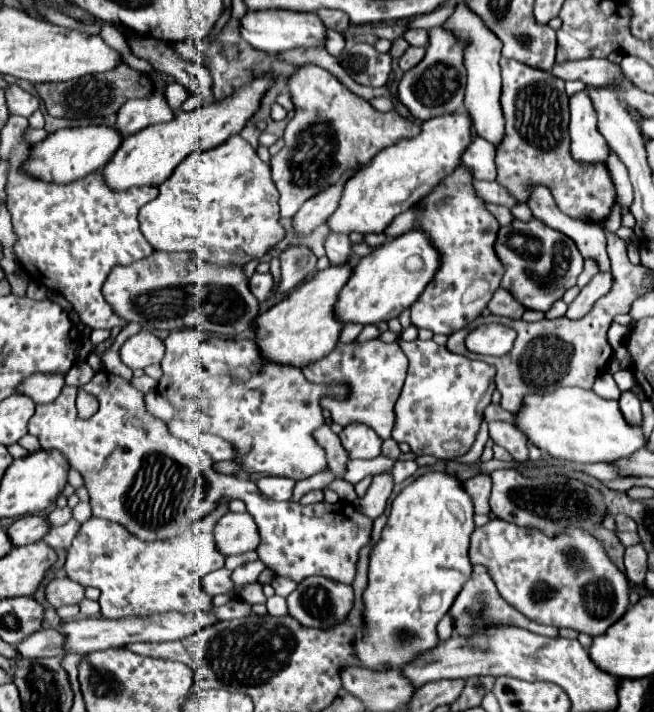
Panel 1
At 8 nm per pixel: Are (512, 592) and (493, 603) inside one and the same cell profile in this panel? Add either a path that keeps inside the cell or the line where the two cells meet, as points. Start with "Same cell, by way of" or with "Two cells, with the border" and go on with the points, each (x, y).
Two cells, with the border (472, 565), (485, 566), (499, 594), (513, 608), (519, 610), (521, 614), (530, 618), (533, 622), (537, 622), (537, 624), (557, 628)

